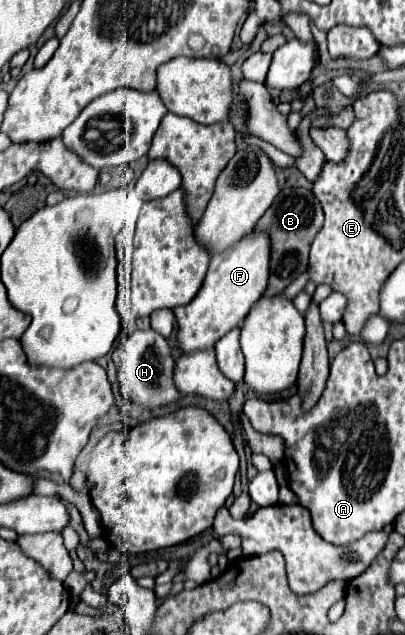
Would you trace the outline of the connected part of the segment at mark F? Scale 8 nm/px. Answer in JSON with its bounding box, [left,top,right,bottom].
[174,233,270,353]

